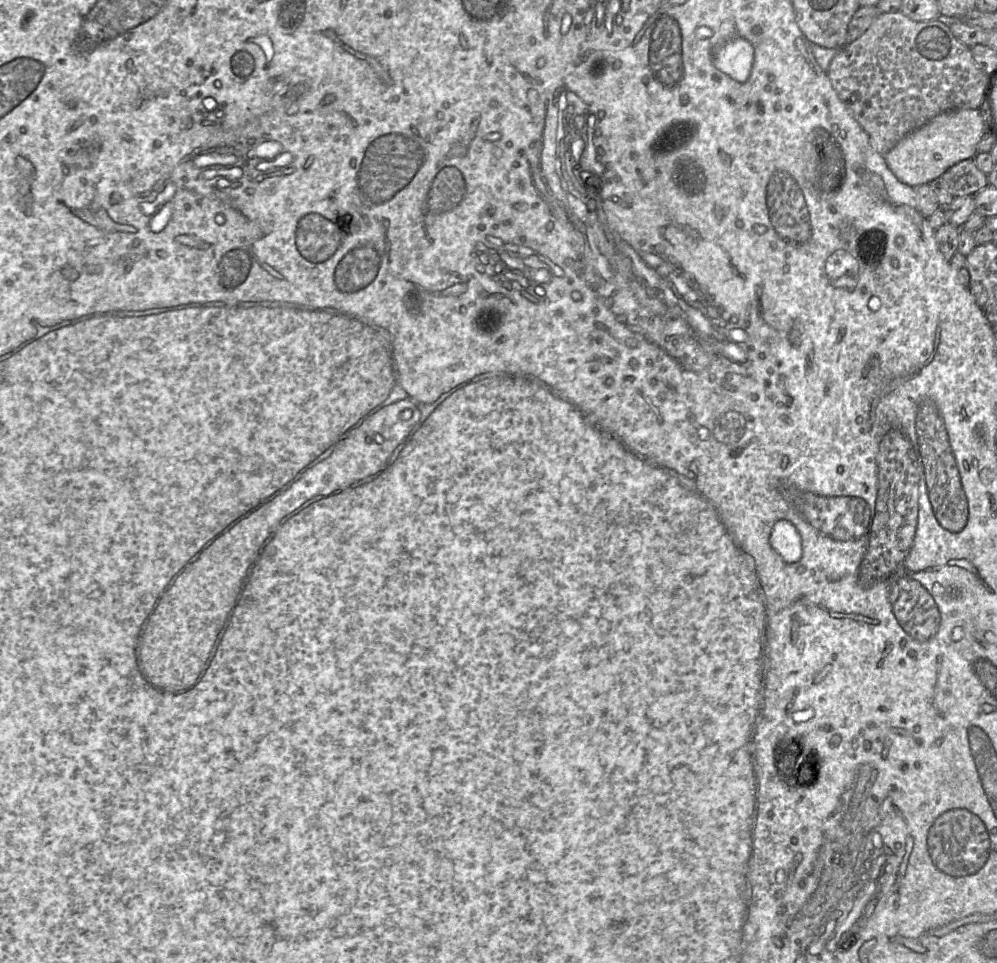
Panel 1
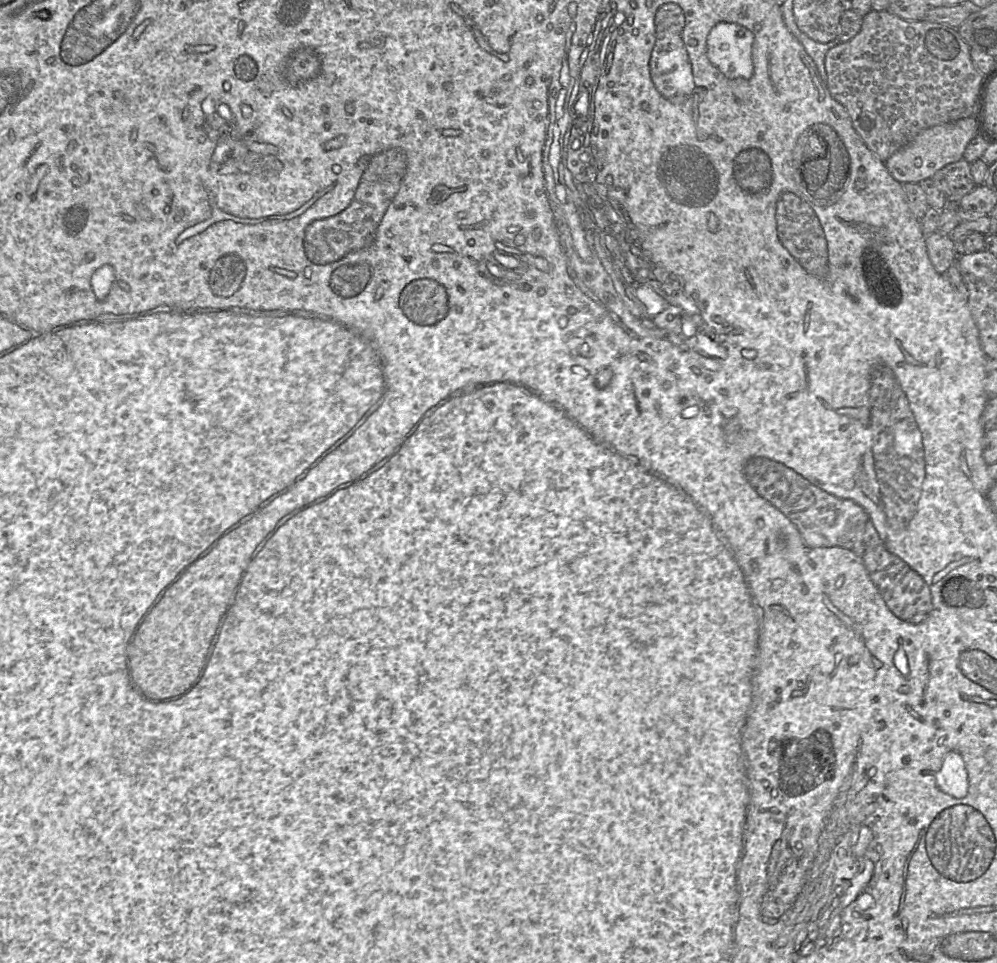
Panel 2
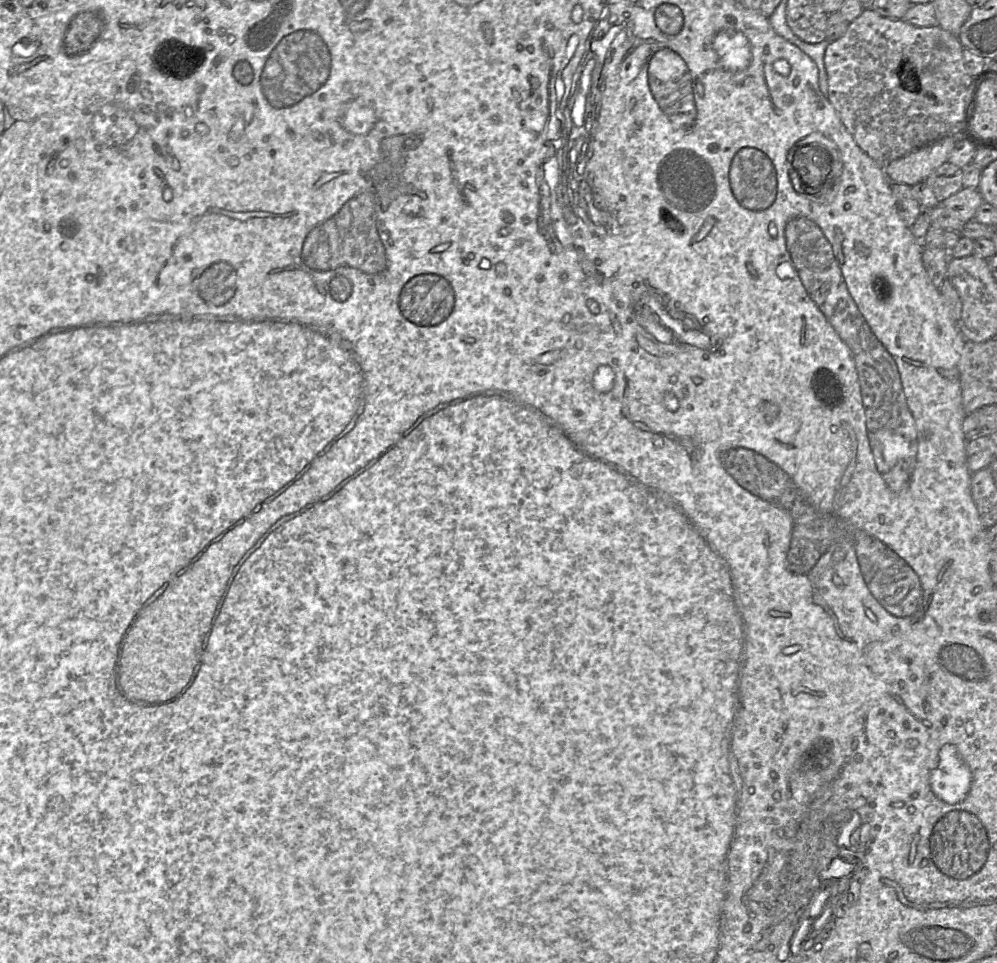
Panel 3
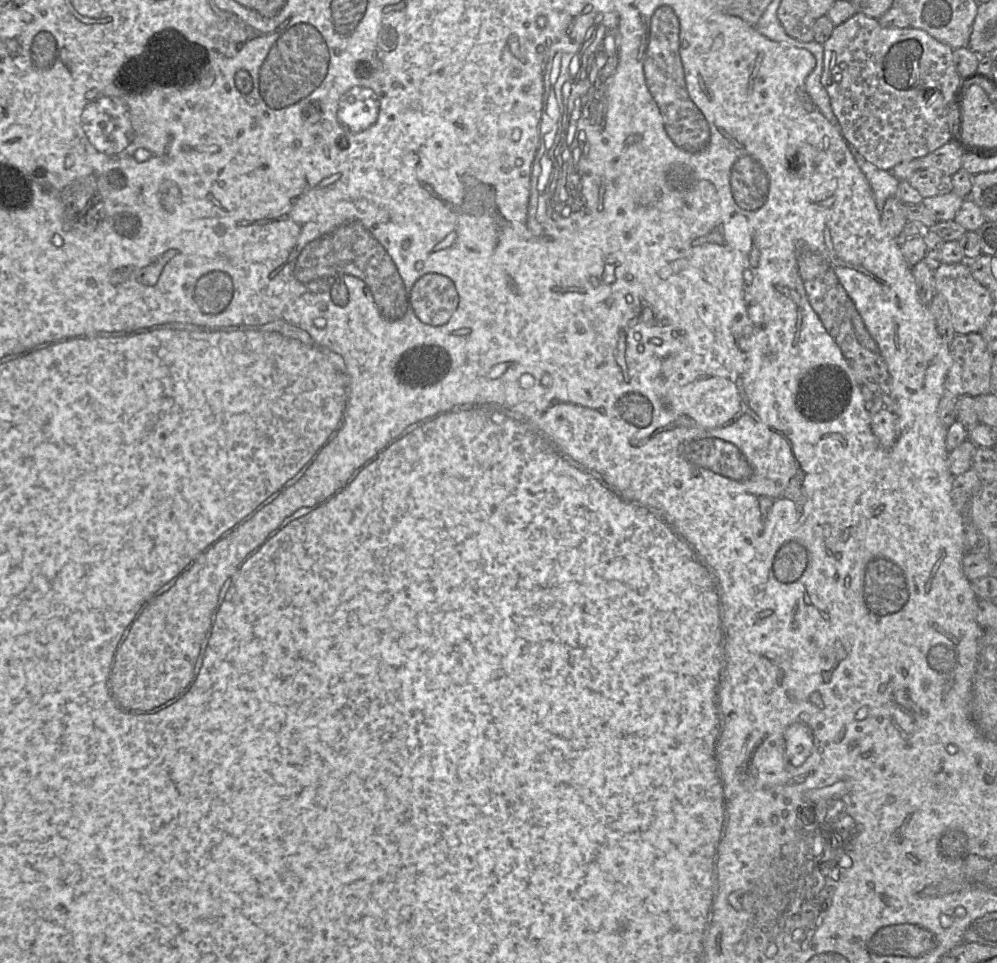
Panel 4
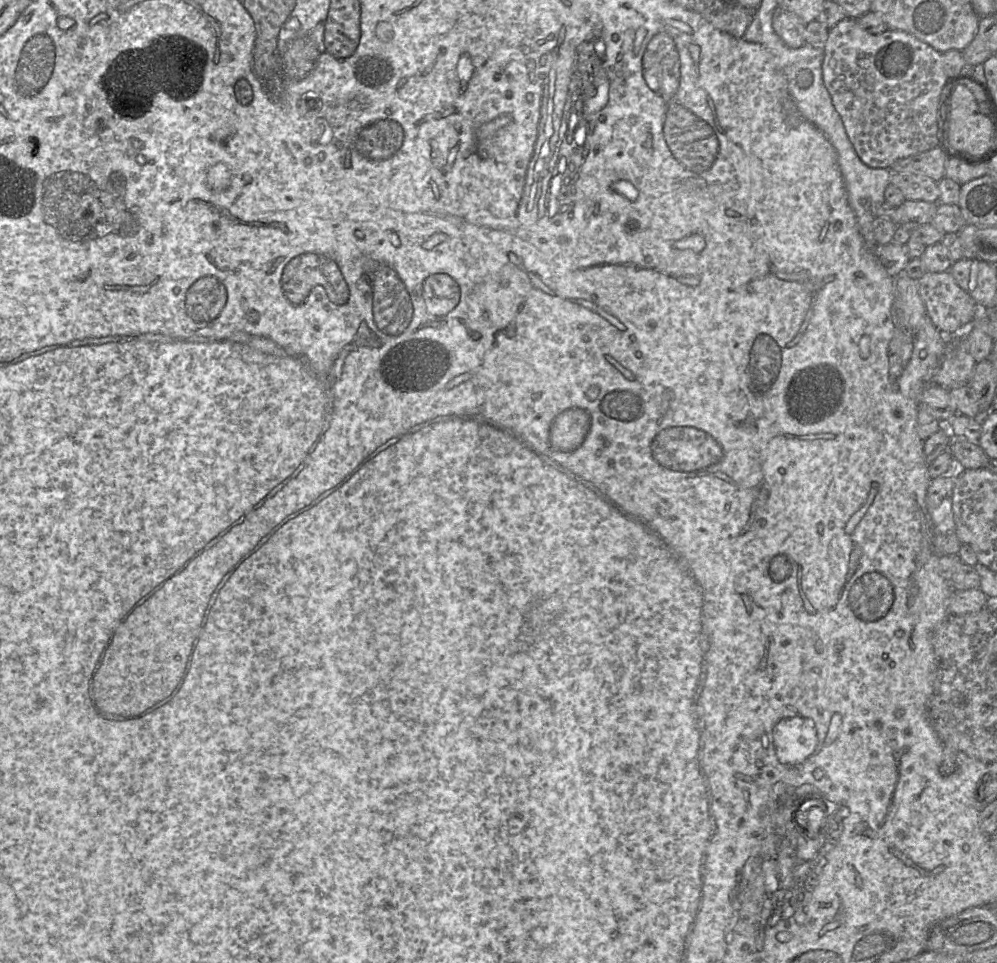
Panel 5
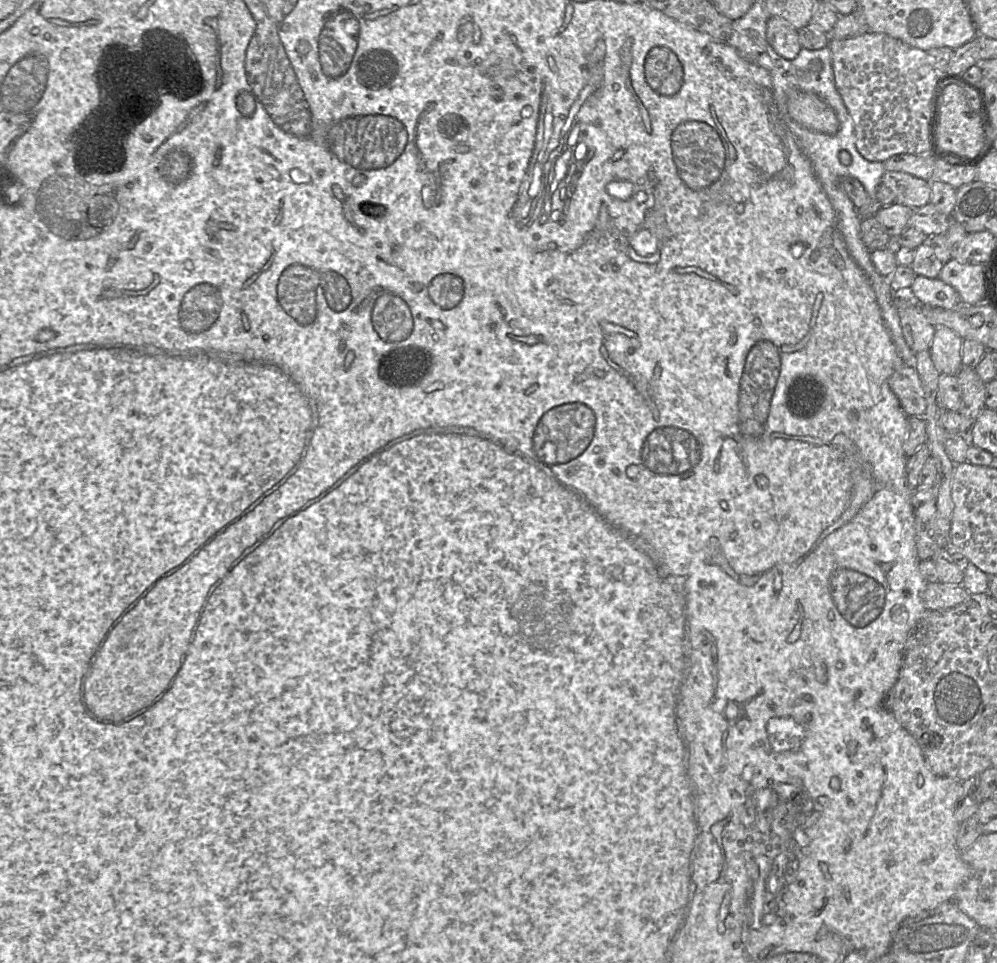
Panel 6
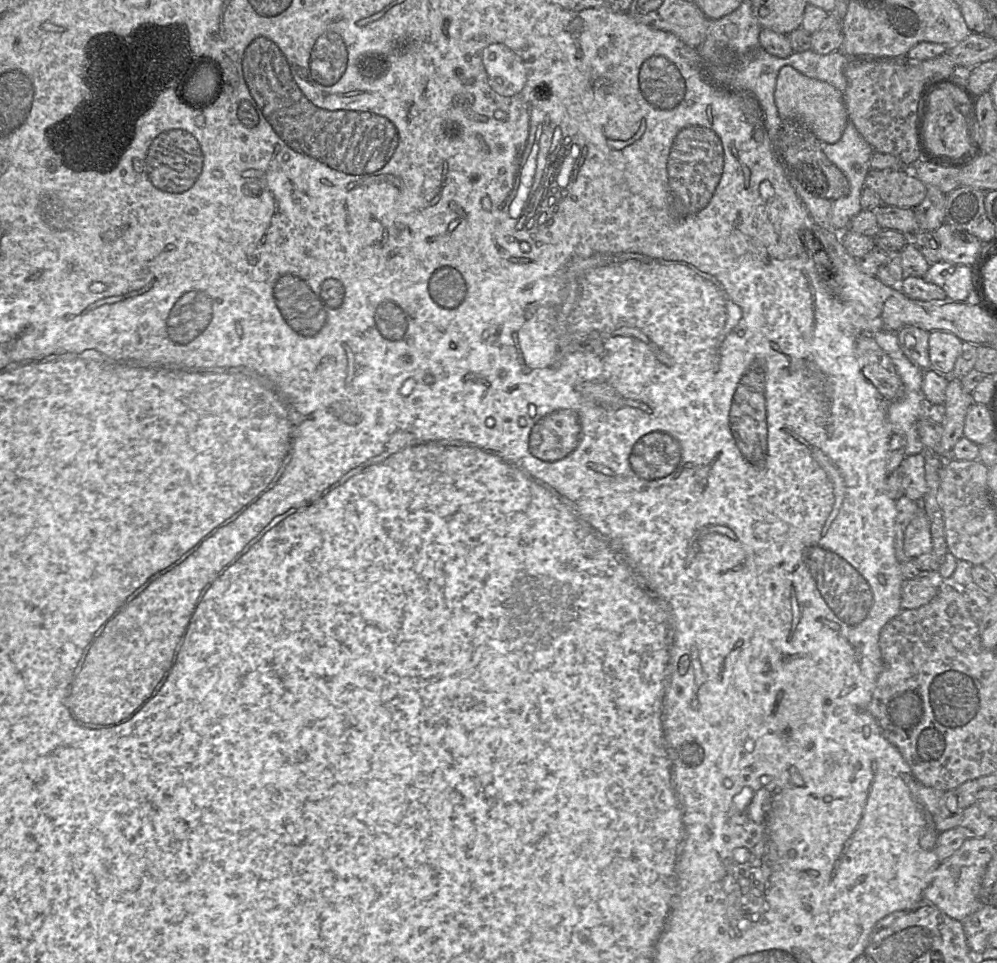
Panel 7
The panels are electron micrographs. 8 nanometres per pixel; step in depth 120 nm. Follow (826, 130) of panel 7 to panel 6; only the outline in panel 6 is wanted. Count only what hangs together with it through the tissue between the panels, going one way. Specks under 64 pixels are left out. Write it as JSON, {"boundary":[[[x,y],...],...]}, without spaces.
{"boundary":[[[790,91],[787,109],[796,123],[809,130],[830,136],[839,130],[839,120],[835,111],[813,93]]]}

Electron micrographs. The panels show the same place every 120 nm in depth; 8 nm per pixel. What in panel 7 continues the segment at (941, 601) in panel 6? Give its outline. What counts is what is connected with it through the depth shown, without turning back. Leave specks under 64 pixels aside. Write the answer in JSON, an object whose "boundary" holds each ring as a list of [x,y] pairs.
{"boundary":[[[922,571],[921,575],[905,579],[901,589],[901,607],[917,609],[929,603],[939,592],[939,582],[943,581],[936,574]]]}

